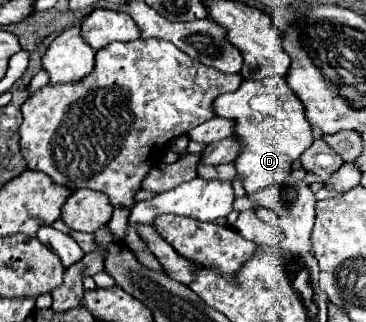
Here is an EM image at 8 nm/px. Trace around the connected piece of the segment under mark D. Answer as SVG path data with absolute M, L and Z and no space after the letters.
M269 76L263 80L243 80L235 92L217 98L215 112L217 116L233 118L237 122L235 136L243 140L245 148L233 164L243 176L247 194L255 194L285 180L291 172L291 164L299 160L313 142L313 128L305 118L303 104L285 78Z

